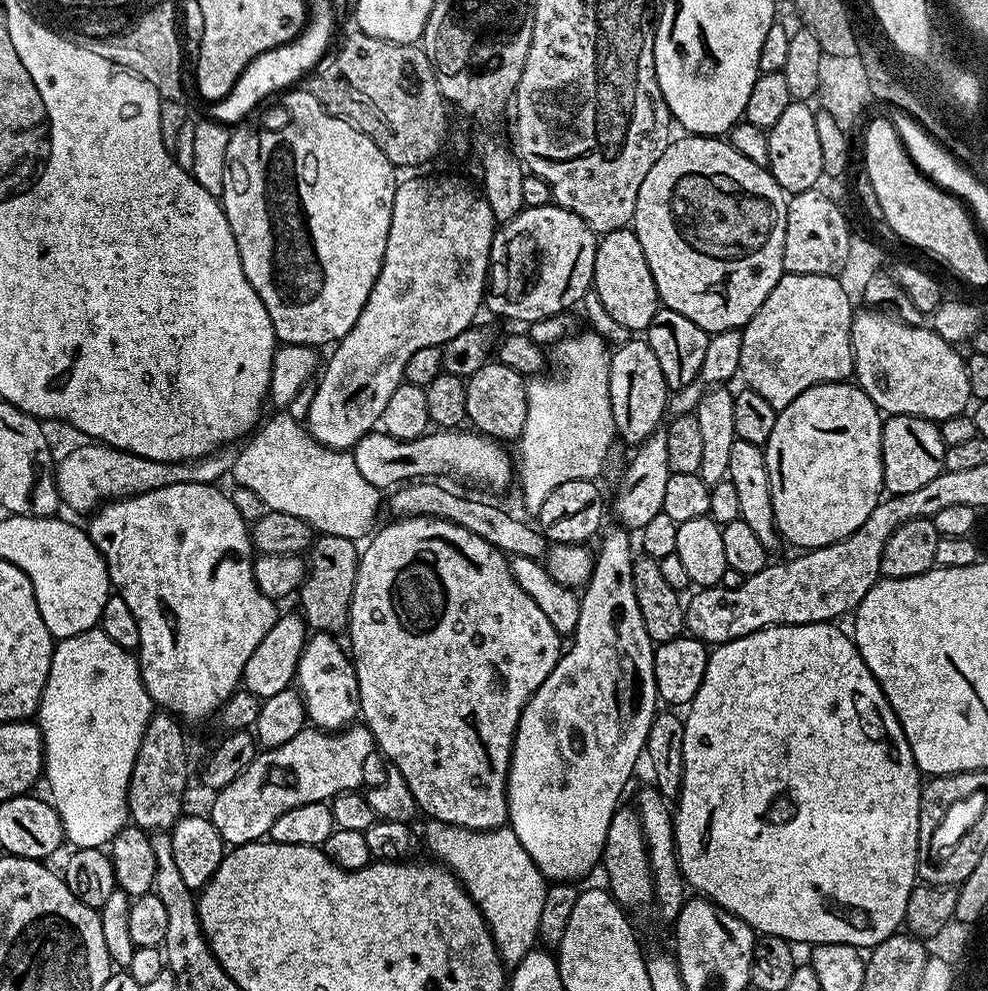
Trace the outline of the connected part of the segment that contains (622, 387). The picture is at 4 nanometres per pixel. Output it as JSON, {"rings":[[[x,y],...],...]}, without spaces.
{"rings":[[[628,339],[632,340],[626,341],[620,349],[616,348],[611,353],[609,400],[615,435],[620,440],[624,439],[629,446],[635,446],[661,427],[668,412],[670,389],[662,374],[662,366],[658,366],[658,358],[647,339]]]}

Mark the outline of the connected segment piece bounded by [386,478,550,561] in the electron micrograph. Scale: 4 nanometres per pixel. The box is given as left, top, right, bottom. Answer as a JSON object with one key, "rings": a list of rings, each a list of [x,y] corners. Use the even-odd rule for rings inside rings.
{"rings":[[[421,478],[415,482],[405,483],[397,487],[387,497],[386,508],[393,513],[396,518],[405,516],[433,516],[446,522],[454,522],[462,526],[462,530],[470,530],[470,534],[478,534],[490,546],[494,546],[499,552],[511,558],[513,556],[525,556],[543,561],[550,547],[549,541],[545,540],[544,533],[539,527],[533,526],[527,519],[519,515],[511,516],[504,508],[499,508],[496,504],[491,504],[488,500],[475,500],[472,496],[463,496],[460,492],[455,492],[452,488],[447,488],[447,483],[437,482],[432,478]]]}

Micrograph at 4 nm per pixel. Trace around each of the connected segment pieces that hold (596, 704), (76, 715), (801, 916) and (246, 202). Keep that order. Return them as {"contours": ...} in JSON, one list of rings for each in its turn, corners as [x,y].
{"contours":[[[[615,526],[608,533],[603,533],[604,538],[600,542],[600,552],[595,553],[596,564],[592,567],[592,577],[587,584],[583,585],[579,593],[580,609],[578,610],[578,626],[570,637],[572,645],[563,649],[558,663],[554,670],[538,686],[538,690],[526,702],[526,706],[520,715],[520,721],[516,727],[516,737],[512,743],[512,757],[508,767],[508,824],[512,833],[518,838],[522,850],[530,854],[530,858],[538,866],[538,870],[543,874],[548,882],[576,882],[579,876],[584,876],[592,867],[601,863],[604,847],[606,846],[606,834],[610,826],[610,818],[616,813],[616,809],[621,807],[620,795],[624,792],[624,787],[628,784],[628,779],[632,776],[632,771],[636,768],[636,763],[641,763],[642,753],[645,751],[644,743],[650,734],[652,719],[656,717],[658,711],[658,697],[656,694],[656,679],[654,678],[654,645],[650,637],[646,634],[646,626],[642,626],[642,610],[638,610],[638,600],[634,594],[634,582],[632,581],[632,561],[634,551],[634,540],[632,540],[623,527]]],[[[99,627],[59,641],[52,649],[50,674],[38,709],[40,735],[44,737],[44,772],[52,787],[50,803],[60,815],[64,839],[73,849],[104,848],[129,823],[128,783],[154,705],[140,676],[140,661],[118,646]]],[[[835,623],[826,624],[783,624],[773,628],[763,628],[754,634],[746,634],[742,638],[734,638],[725,644],[715,645],[708,653],[708,665],[706,674],[702,678],[702,686],[698,686],[698,694],[694,694],[691,704],[687,705],[688,716],[683,717],[684,737],[682,738],[682,762],[684,773],[682,774],[682,786],[680,794],[674,804],[674,815],[672,818],[672,833],[676,839],[676,857],[680,863],[680,874],[684,883],[693,893],[701,897],[713,900],[718,907],[725,908],[730,914],[734,914],[742,922],[746,922],[757,933],[766,936],[780,936],[793,945],[808,944],[849,944],[861,950],[871,950],[877,944],[881,944],[886,938],[897,935],[898,926],[905,923],[904,915],[906,906],[912,894],[913,888],[918,884],[916,875],[916,855],[918,854],[918,838],[920,837],[920,790],[922,787],[922,773],[914,762],[914,754],[908,745],[906,734],[894,714],[894,710],[884,697],[880,683],[874,678],[874,674],[866,666],[862,654],[856,648],[855,639],[848,636],[842,629],[836,628]]],[[[296,90],[281,91],[275,98],[260,104],[247,119],[241,120],[231,129],[229,145],[226,146],[224,189],[219,199],[230,222],[234,242],[238,242],[242,270],[250,286],[254,286],[258,298],[262,298],[262,306],[266,306],[266,314],[270,314],[270,322],[276,331],[277,341],[281,345],[332,346],[346,334],[350,334],[354,322],[358,322],[358,314],[362,314],[362,306],[366,306],[366,298],[370,298],[370,290],[382,270],[382,258],[386,254],[386,238],[390,234],[390,218],[394,210],[398,172],[390,162],[390,158],[386,158],[383,150],[361,128],[355,128],[341,116],[330,115],[320,104],[316,93],[307,90],[294,91]]]]}

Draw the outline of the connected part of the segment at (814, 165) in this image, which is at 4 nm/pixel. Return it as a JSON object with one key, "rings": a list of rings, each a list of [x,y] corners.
{"rings":[[[794,102],[786,106],[778,122],[774,122],[774,126],[767,129],[770,158],[766,167],[778,182],[778,186],[788,194],[816,188],[824,176],[822,145],[818,142],[816,112],[812,106],[808,102]]]}

